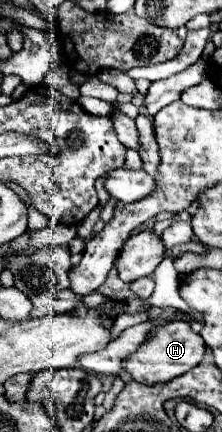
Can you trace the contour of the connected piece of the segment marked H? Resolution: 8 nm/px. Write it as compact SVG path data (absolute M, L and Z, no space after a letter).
M171 321L163 325L151 341L141 345L133 355L125 361L125 371L139 383L155 385L155 383L167 383L179 375L185 375L195 365L201 363L205 355L205 341L199 333L195 333L187 321Z

